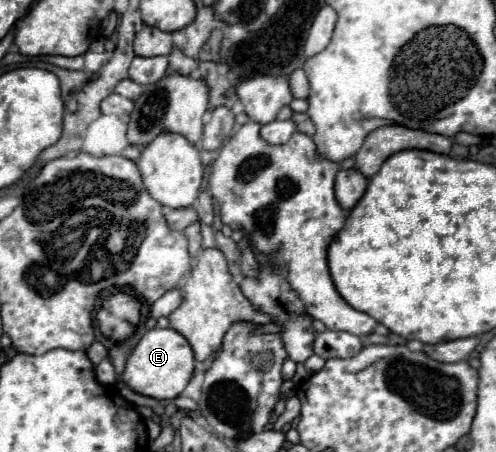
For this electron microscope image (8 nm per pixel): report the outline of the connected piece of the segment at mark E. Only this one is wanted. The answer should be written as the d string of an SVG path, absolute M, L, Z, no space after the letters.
M152 328L132 348L130 356L126 358L126 368L120 380L138 394L156 400L174 400L192 380L192 372L194 372L194 354L186 338L172 328Z

